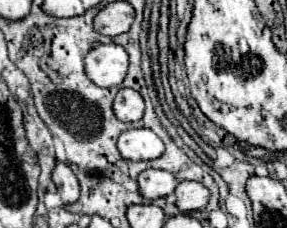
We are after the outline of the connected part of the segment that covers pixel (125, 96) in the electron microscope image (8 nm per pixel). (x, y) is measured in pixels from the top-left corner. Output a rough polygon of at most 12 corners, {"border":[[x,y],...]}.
{"border":[[120,89],[114,115],[120,121],[140,121],[144,99],[134,89]]}

